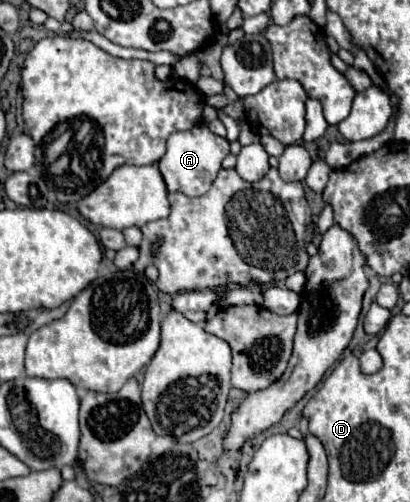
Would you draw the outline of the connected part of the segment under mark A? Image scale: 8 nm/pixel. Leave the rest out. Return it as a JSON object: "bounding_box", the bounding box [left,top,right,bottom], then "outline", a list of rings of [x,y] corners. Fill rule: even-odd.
{"bounding_box":[158,124,230,196],"outline":[[[198,124],[192,130],[174,132],[168,138],[168,150],[164,158],[158,162],[158,168],[164,176],[168,192],[182,192],[186,196],[202,196],[210,190],[218,170],[222,168],[222,160],[228,154],[230,154],[228,140],[212,134],[206,124]]]}

